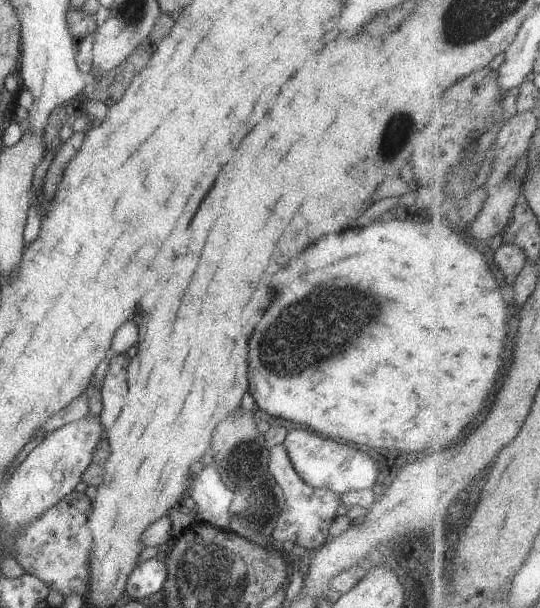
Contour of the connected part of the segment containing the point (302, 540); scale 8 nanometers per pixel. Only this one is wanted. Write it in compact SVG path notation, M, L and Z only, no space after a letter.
M282 445L273 446L267 456L267 469L272 478L282 489L285 504L278 514L276 524L271 530L272 544L276 547L282 542L292 542L296 546L302 546L306 552L318 549L328 541L328 525L334 519L336 508L341 504L339 495L335 492L314 488L307 485L297 474Z

